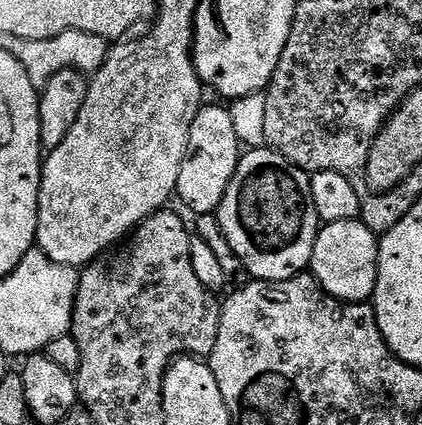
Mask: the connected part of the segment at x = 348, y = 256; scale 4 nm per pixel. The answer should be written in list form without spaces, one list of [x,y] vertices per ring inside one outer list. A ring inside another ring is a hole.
[[[357,218],[326,222],[317,231],[309,270],[313,279],[341,302],[369,302],[377,283],[379,238],[367,224]]]

